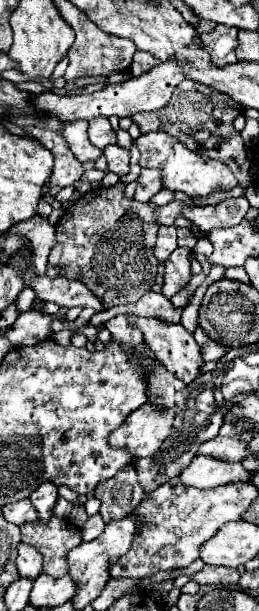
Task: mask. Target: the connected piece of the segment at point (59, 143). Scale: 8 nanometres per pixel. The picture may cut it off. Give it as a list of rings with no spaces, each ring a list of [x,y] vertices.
[[[26,128],[26,132],[34,138],[40,140],[40,144],[44,148],[48,148],[54,158],[56,158],[56,166],[54,172],[50,176],[50,196],[56,196],[60,188],[74,184],[76,180],[80,180],[80,176],[84,174],[82,164],[72,156],[72,150],[68,148],[66,140],[62,136],[56,136],[56,132],[48,132],[48,130],[38,130],[38,128]]]

